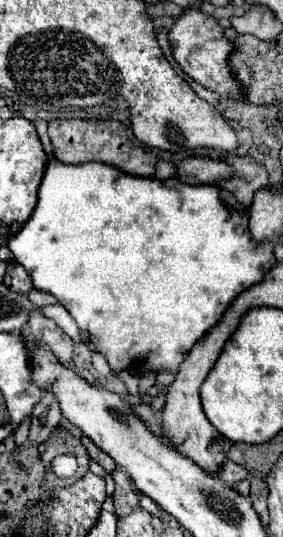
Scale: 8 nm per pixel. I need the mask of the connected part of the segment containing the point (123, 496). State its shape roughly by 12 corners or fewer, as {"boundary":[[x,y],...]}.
{"boundary":[[112,470],[114,478],[114,510],[128,516],[136,510],[138,496],[130,478],[120,470]]}

